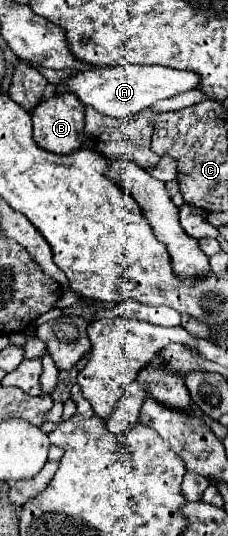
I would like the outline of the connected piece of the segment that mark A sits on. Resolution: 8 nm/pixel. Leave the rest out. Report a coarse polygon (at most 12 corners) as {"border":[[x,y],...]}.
{"border":[[165,66],[77,72],[57,92],[111,118],[197,88]]}

